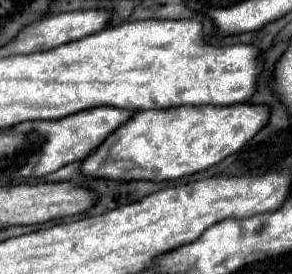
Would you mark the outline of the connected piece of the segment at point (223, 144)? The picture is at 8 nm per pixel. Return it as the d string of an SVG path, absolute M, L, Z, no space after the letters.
M264 105L230 107L182 107L160 111L136 111L90 157L82 161L82 175L112 181L176 181L206 171L242 149L268 121Z

